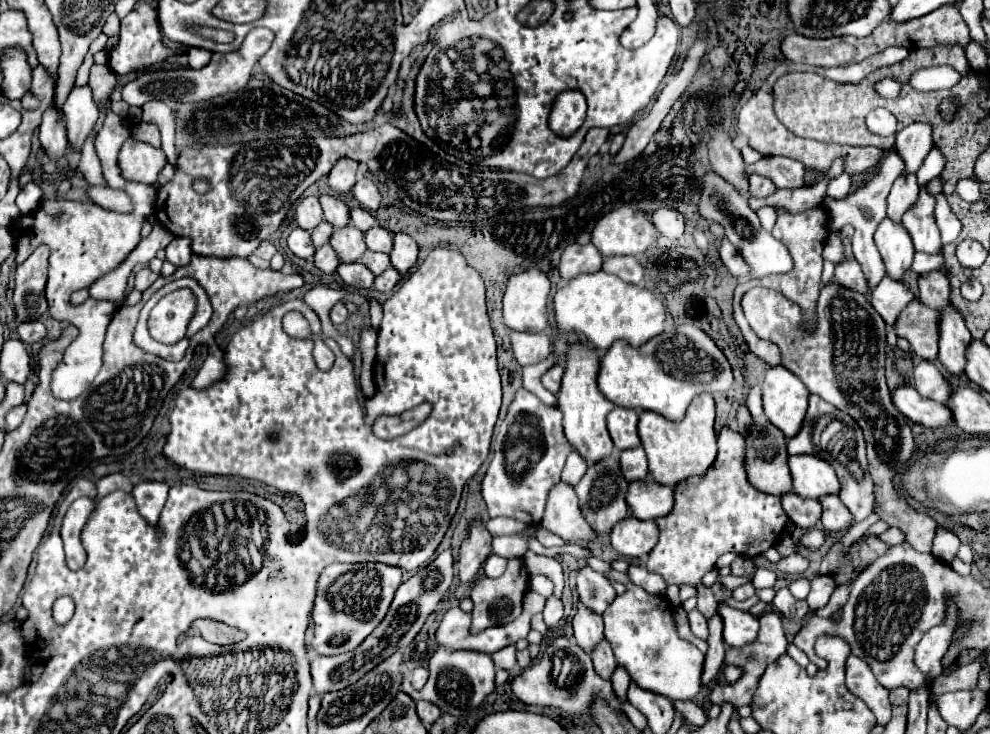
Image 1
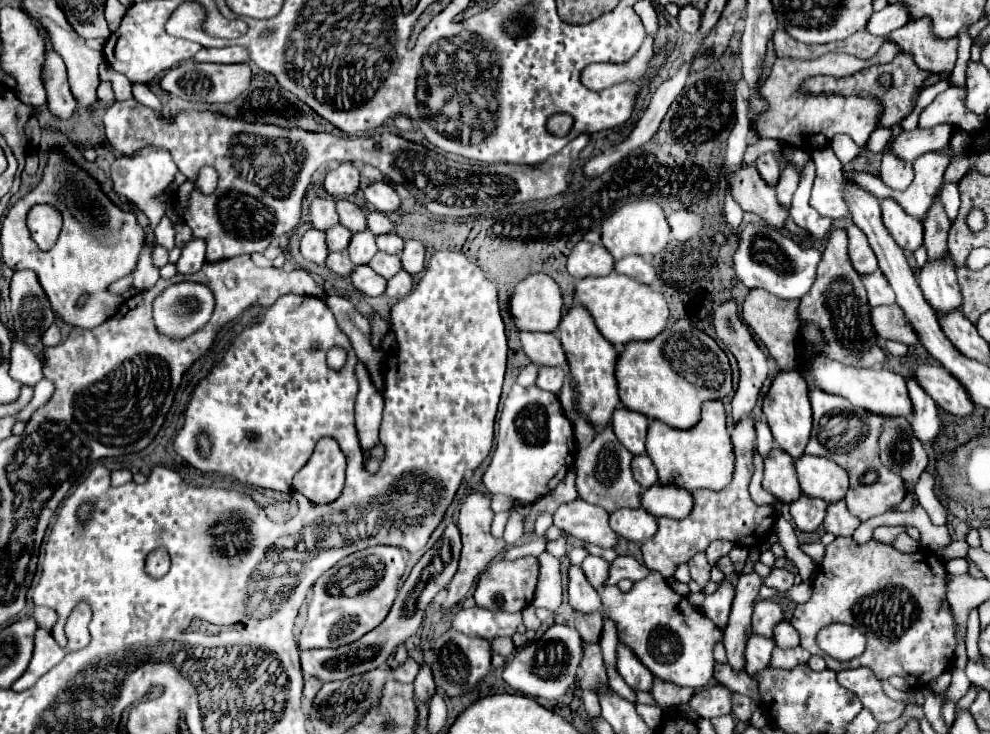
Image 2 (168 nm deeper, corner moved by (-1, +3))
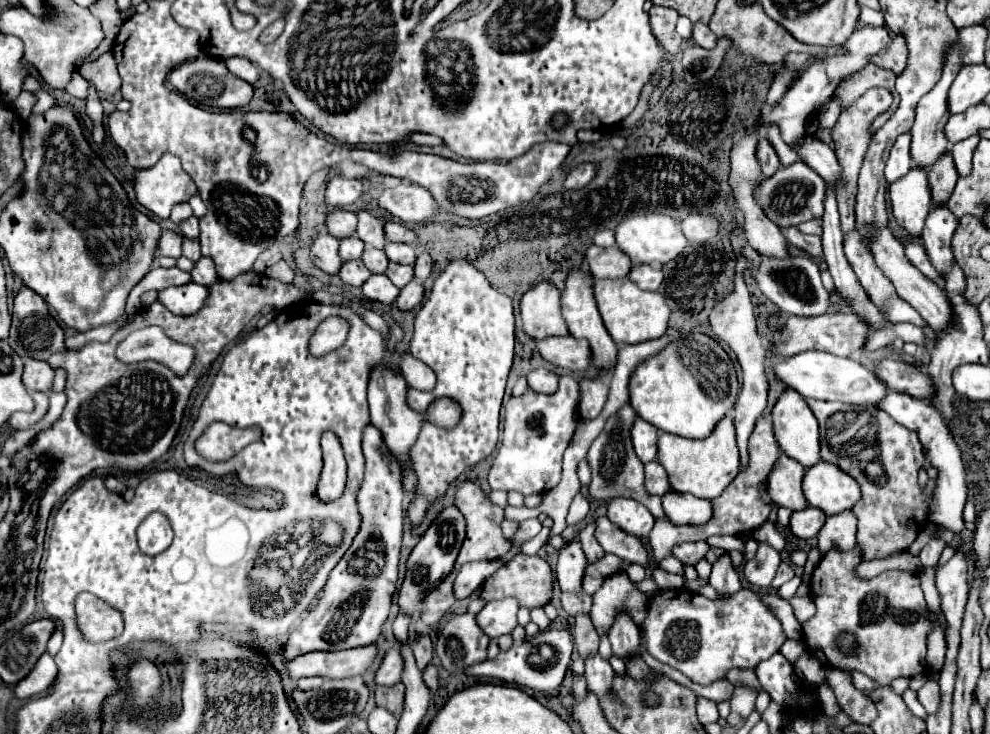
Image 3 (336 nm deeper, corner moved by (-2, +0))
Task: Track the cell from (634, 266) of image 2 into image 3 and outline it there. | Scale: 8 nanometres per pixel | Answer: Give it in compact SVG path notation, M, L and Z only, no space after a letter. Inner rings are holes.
M634 265L628 277L640 289L646 289L646 291L656 291L660 287L660 283L664 281L664 273L656 265Z

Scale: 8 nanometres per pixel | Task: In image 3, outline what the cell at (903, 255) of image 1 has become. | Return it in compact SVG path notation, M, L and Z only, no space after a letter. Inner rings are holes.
M912 165L908 175L890 185L890 197L896 223L912 237L920 235L926 213L932 209L928 171L924 167Z

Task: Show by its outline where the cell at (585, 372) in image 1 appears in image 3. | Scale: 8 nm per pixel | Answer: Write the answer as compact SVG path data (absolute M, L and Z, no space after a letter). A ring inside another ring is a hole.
M584 267L570 269L568 277L566 277L566 289L562 293L562 315L568 323L568 329L570 329L572 337L590 341L590 347L592 347L592 353L594 353L594 365L600 367L600 369L608 369L608 367L612 367L612 361L616 359L618 349L616 349L616 343L612 341L610 333L606 331L604 323L602 323L592 287L594 287L594 279Z

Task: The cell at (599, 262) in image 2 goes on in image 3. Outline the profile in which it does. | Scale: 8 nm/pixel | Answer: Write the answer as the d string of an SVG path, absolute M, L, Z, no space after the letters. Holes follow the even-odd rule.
M592 245L586 251L586 263L594 279L618 279L626 277L632 269L630 257L622 253L618 247L598 247Z

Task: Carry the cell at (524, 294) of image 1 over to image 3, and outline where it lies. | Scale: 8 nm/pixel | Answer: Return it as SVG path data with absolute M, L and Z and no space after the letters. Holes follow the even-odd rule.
M538 283L520 301L520 317L524 331L542 341L552 335L568 335L566 321L560 313L560 291L552 283Z

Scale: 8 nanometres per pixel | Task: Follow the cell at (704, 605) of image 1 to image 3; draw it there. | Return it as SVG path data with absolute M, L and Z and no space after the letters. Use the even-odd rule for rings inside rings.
M696 541L696 543L678 543L672 547L672 555L688 565L696 565L708 551L706 541Z

